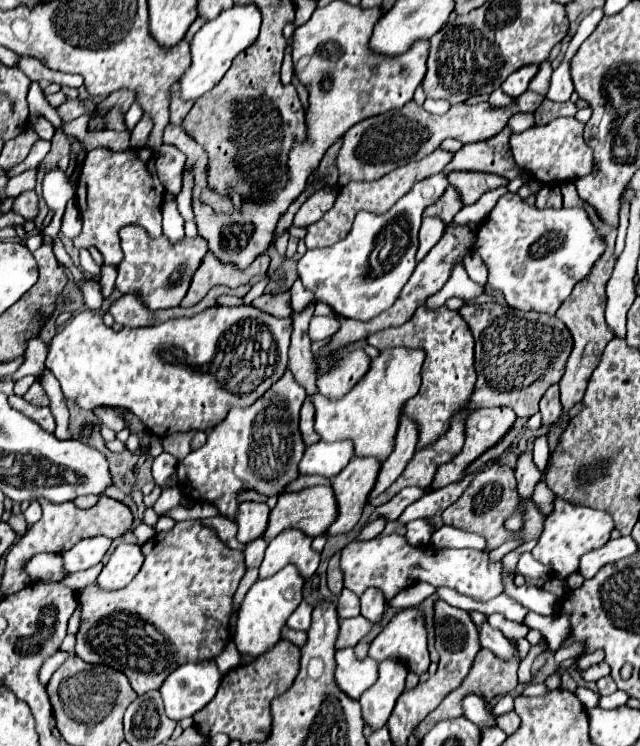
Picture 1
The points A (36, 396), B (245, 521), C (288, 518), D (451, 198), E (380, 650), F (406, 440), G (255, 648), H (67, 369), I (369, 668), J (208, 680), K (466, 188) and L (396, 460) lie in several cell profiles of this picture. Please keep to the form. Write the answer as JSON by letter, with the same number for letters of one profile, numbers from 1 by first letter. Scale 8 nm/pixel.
{"A":1,"B":2,"C":3,"D":4,"E":5,"F":6,"G":7,"H":8,"I":9,"J":10,"K":11,"L":6}

